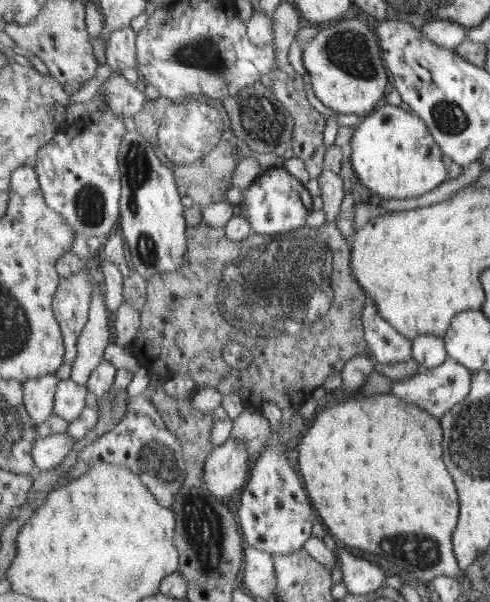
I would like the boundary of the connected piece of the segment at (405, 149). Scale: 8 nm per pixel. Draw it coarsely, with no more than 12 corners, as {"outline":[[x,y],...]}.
{"outline":[[386,103],[362,118],[352,168],[379,198],[449,180],[427,122]]}

